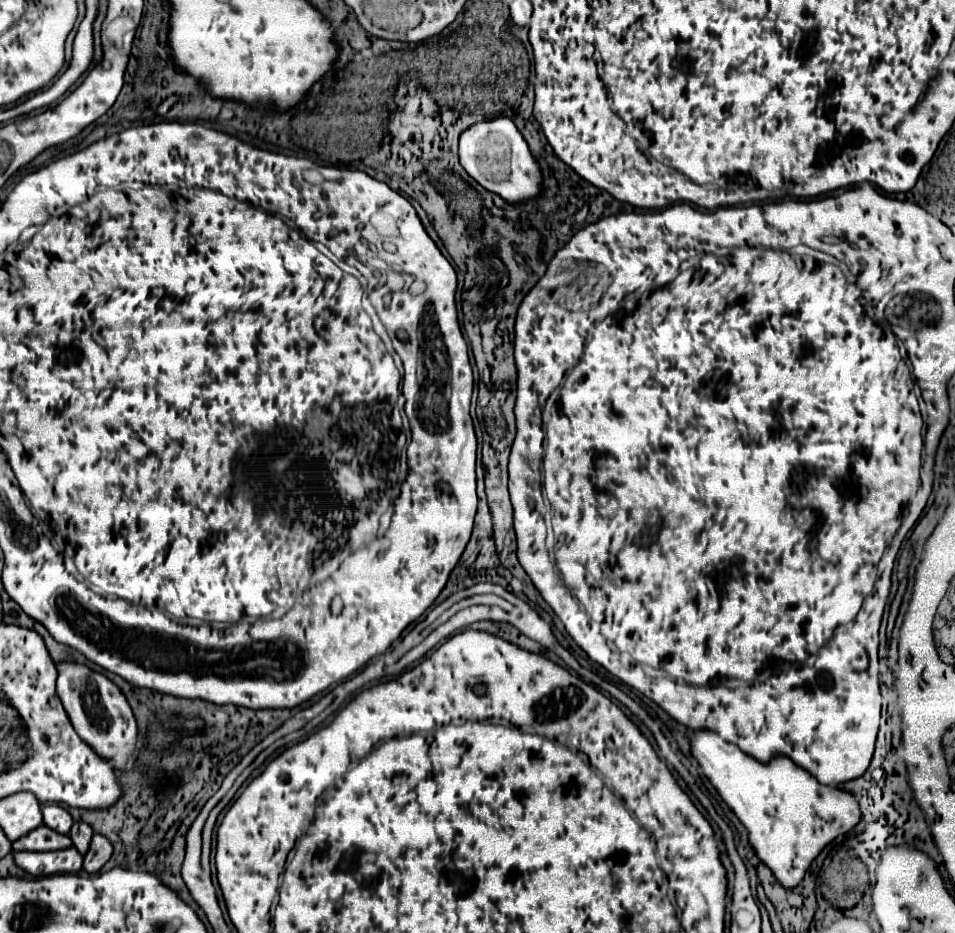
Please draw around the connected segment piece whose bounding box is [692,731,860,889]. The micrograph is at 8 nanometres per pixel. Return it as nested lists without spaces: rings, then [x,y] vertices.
[[[696,731],[692,735],[692,753],[720,797],[746,825],[750,845],[760,861],[766,863],[778,883],[788,889],[804,879],[810,863],[830,841],[860,821],[858,801],[850,793],[820,785],[788,757],[774,757],[770,765],[762,765],[710,731]]]

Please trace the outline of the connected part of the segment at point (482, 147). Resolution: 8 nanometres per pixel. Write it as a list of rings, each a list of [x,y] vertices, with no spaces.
[[[496,117],[466,129],[460,135],[460,163],[472,179],[476,179],[484,189],[500,195],[510,205],[526,203],[542,193],[542,169],[510,117]]]

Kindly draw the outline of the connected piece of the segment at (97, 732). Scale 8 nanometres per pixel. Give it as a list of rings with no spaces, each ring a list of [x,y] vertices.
[[[58,663],[56,667],[58,667],[56,689],[76,733],[94,749],[98,757],[106,759],[116,773],[130,771],[136,765],[138,727],[126,697],[122,697],[120,689],[114,687],[110,679],[106,679],[102,673],[92,671],[90,667],[64,663]]]

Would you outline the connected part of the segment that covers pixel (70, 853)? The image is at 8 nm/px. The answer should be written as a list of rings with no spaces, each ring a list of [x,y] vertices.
[[[74,847],[48,853],[32,853],[32,851],[16,853],[16,865],[34,877],[52,873],[78,873],[82,869],[82,859],[84,857]]]

